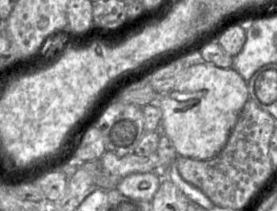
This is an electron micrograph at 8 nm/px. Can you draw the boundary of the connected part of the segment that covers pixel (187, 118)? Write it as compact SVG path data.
M197 63L184 72L171 91L159 96L160 131L172 141L178 156L210 160L225 147L248 100L247 82L234 69Z

